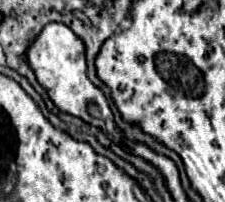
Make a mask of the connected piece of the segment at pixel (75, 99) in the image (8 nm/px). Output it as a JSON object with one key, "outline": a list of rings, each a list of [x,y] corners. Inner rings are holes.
{"outline":[[[51,22],[29,46],[27,58],[29,58],[29,66],[33,68],[39,84],[49,92],[53,104],[59,110],[73,114],[77,118],[83,118],[85,122],[97,124],[99,128],[109,128],[109,124],[113,124],[113,112],[107,104],[105,94],[87,78],[85,44],[81,42],[81,38],[77,38],[77,34],[73,34],[73,30],[69,30],[65,24]],[[89,104],[95,104],[99,108],[101,118],[91,118],[91,114],[87,112]]]}

